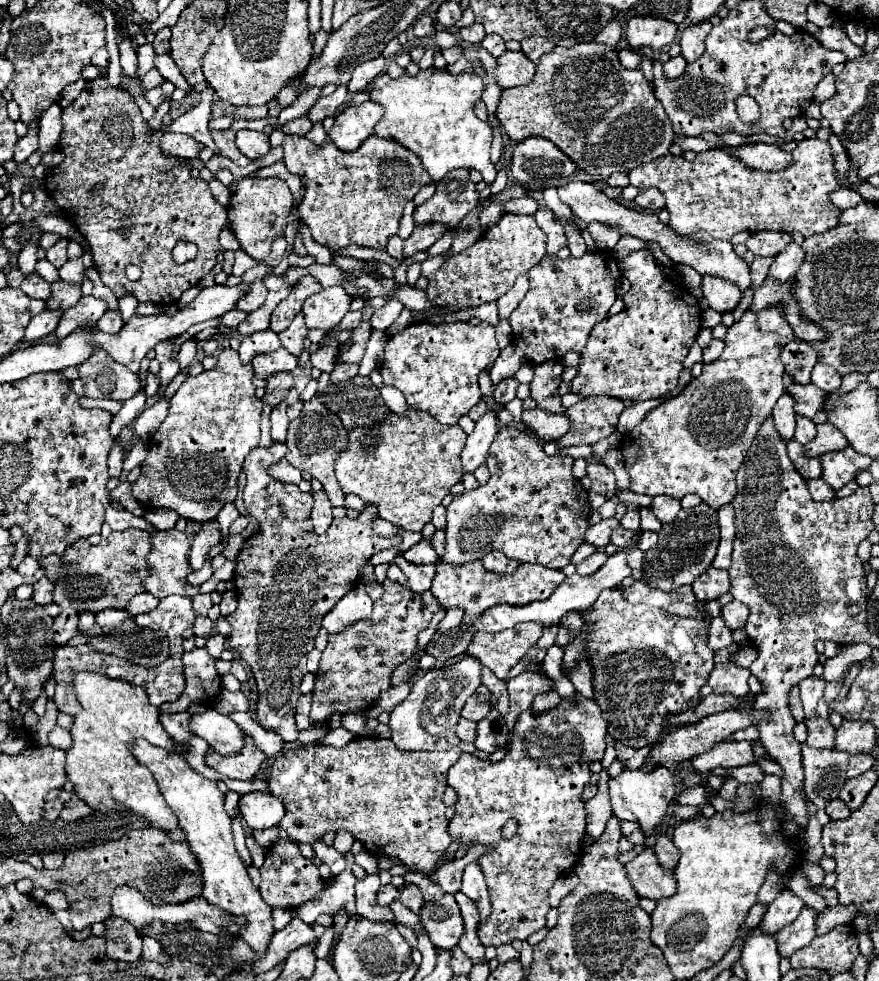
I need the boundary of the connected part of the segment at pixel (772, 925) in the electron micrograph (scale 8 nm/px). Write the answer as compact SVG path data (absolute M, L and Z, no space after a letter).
M782 891L762 917L760 929L764 935L776 935L786 925L794 923L804 907L804 901L792 891Z

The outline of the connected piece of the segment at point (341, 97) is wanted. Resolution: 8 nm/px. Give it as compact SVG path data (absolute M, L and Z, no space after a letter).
M340 85L332 95L320 97L316 101L316 105L310 109L308 117L312 121L324 121L324 117L336 115L340 111L340 107L346 103L346 99L348 99L348 89L346 89L346 85Z

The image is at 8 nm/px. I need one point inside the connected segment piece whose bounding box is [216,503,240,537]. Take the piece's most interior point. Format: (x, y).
(229, 512)

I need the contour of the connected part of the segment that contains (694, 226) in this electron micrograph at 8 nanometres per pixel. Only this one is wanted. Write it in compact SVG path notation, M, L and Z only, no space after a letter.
M802 139L792 155L794 155L796 163L792 163L790 169L784 169L778 173L764 173L764 171L744 167L746 163L728 155L722 149L698 153L694 161L688 161L684 157L670 153L670 155L664 155L664 159L654 159L652 163L644 163L644 165L636 167L636 171L630 173L630 183L639 190L658 187L664 193L666 209L670 213L668 225L678 235L692 235L698 229L704 229L716 239L730 241L734 233L748 229L750 233L756 233L756 231L786 231L786 233L800 231L804 237L810 237L810 235L818 235L822 231L836 227L836 215L840 209L830 203L828 193L842 189L842 187L836 181L830 143L820 141L820 139Z

